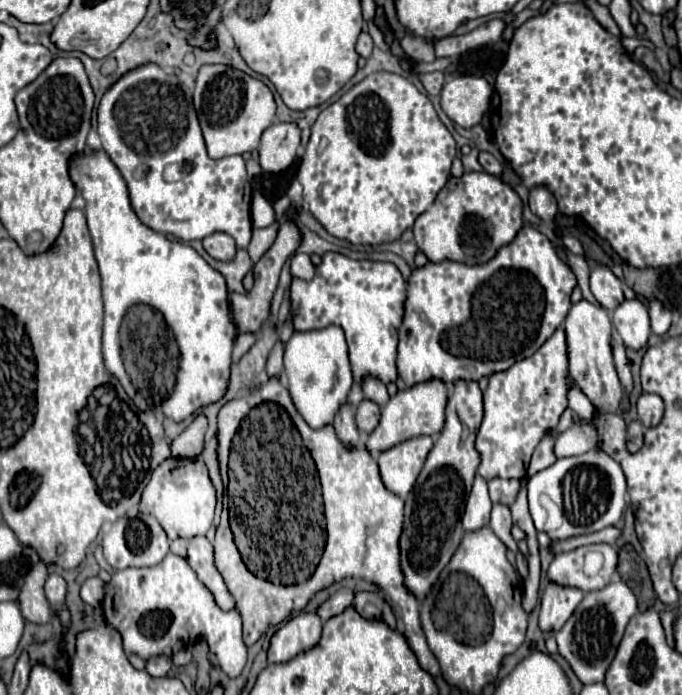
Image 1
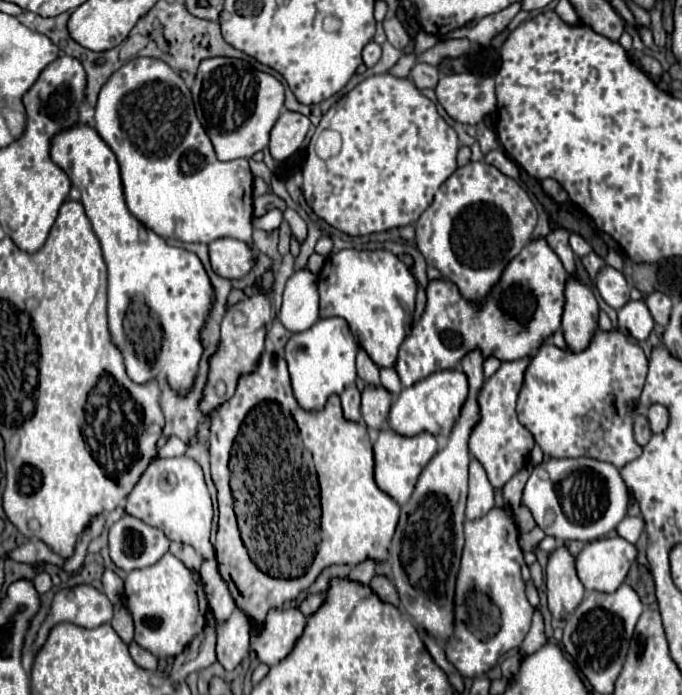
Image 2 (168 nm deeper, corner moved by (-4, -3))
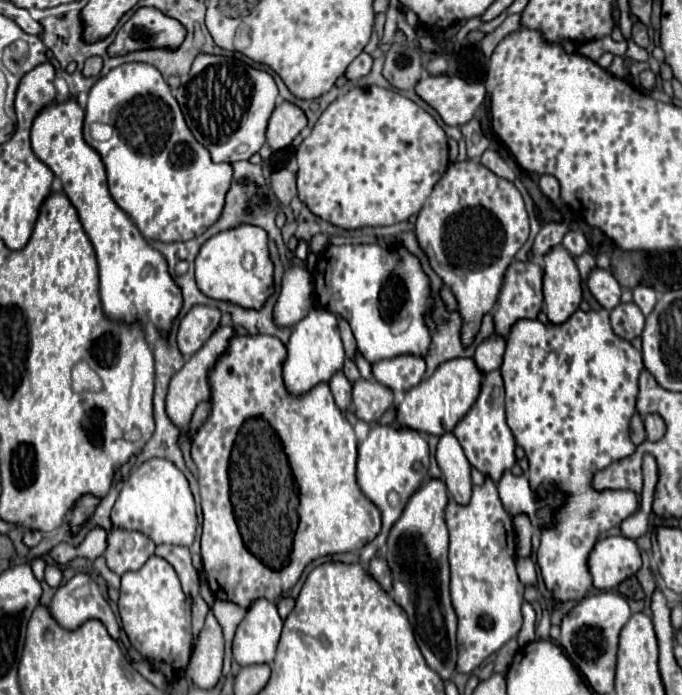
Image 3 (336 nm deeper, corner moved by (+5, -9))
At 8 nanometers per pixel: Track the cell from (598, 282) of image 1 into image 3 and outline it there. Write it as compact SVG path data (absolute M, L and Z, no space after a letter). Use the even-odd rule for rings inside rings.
M593 268L589 274L589 280L587 280L587 286L589 286L591 294L595 296L595 300L605 310L613 310L621 300L621 286L609 270Z

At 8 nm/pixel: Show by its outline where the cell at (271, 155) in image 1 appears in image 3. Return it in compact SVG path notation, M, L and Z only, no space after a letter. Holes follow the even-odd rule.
M281 102L271 118L269 118L269 126L267 126L267 142L271 146L271 150L281 150L285 146L289 146L293 142L293 138L307 126L307 116L305 112L291 104L291 102Z

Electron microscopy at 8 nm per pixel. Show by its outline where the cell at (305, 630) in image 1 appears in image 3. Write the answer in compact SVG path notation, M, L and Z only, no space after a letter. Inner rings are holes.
M261 598L255 600L247 616L235 630L233 658L239 666L271 664L275 658L283 620L277 614L273 602Z

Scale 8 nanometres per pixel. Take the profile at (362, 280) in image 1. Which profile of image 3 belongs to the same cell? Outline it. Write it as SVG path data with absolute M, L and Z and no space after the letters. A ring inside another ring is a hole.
M399 240L389 242L387 248L381 248L379 244L343 244L343 246L329 244L317 260L313 282L315 282L315 304L335 314L341 314L351 324L357 348L371 364L383 358L403 354L425 358L431 344L431 332L423 318L433 312L431 282L429 276L423 272L419 258L411 254Z

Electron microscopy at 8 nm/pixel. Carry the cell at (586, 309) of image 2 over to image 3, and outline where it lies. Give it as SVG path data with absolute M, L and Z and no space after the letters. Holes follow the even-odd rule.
M561 244L543 256L543 302L553 324L565 322L581 304L579 270Z

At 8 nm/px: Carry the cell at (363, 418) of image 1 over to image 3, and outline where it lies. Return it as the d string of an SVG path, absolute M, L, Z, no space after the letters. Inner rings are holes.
M359 378L353 382L353 404L357 418L377 422L393 406L393 392L379 382Z

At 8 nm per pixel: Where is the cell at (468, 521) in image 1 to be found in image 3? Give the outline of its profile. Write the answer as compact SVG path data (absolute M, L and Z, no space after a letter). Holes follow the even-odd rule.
M445 432L439 438L435 460L443 472L443 480L449 488L449 496L459 504L467 504L471 498L471 488L473 488L471 464L461 444L453 436L453 432Z

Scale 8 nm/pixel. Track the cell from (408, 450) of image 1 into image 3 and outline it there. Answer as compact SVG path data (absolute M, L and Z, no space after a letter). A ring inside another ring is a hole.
M373 424L369 430L369 436L359 442L357 448L357 484L361 488L361 492L383 512L385 522L383 522L383 530L381 534L375 538L377 550L385 544L385 536L387 530L391 528L391 522L387 522L387 518L391 516L391 520L395 522L397 516L403 512L409 496L413 492L417 492L417 488L421 488L423 480L427 478L430 464L430 449L425 436L413 428L405 428L405 426L385 426L385 424ZM391 490L397 490L401 496L401 504L397 508L391 508L385 500L387 494Z

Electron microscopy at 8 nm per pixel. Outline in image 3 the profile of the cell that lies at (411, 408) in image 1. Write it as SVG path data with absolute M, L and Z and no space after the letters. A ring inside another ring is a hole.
M453 358L443 362L431 378L421 380L415 388L407 390L405 400L397 404L397 422L413 430L423 430L433 436L451 432L465 412L475 404L483 380L483 372L477 368L473 358Z

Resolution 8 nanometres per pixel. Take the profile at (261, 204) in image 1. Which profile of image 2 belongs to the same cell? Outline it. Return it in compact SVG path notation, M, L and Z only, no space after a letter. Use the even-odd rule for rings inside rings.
M274 208L274 210L268 210L262 218L254 220L254 226L262 228L266 232L272 232L272 230L278 230L280 222L282 222L282 212L278 208Z

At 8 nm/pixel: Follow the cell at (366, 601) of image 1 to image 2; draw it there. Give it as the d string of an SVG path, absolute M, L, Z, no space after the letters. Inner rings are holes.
M374 576L372 582L370 582L370 588L378 594L378 598L380 598L382 602L388 602L388 604L394 604L394 606L400 604L398 592L396 592L394 584L392 584L388 578L384 578L384 576Z

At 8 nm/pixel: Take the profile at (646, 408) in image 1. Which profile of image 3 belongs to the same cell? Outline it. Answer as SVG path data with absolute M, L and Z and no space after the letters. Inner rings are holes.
M647 414L645 416L645 430L647 430L647 440L657 442L665 434L665 422L659 414Z

